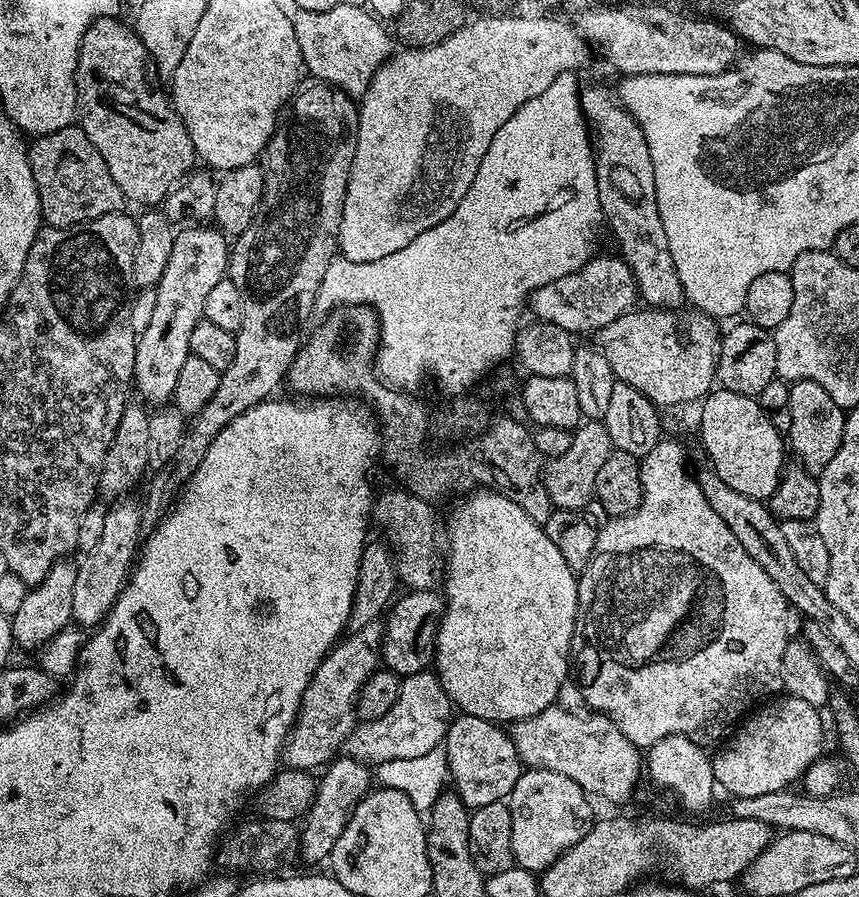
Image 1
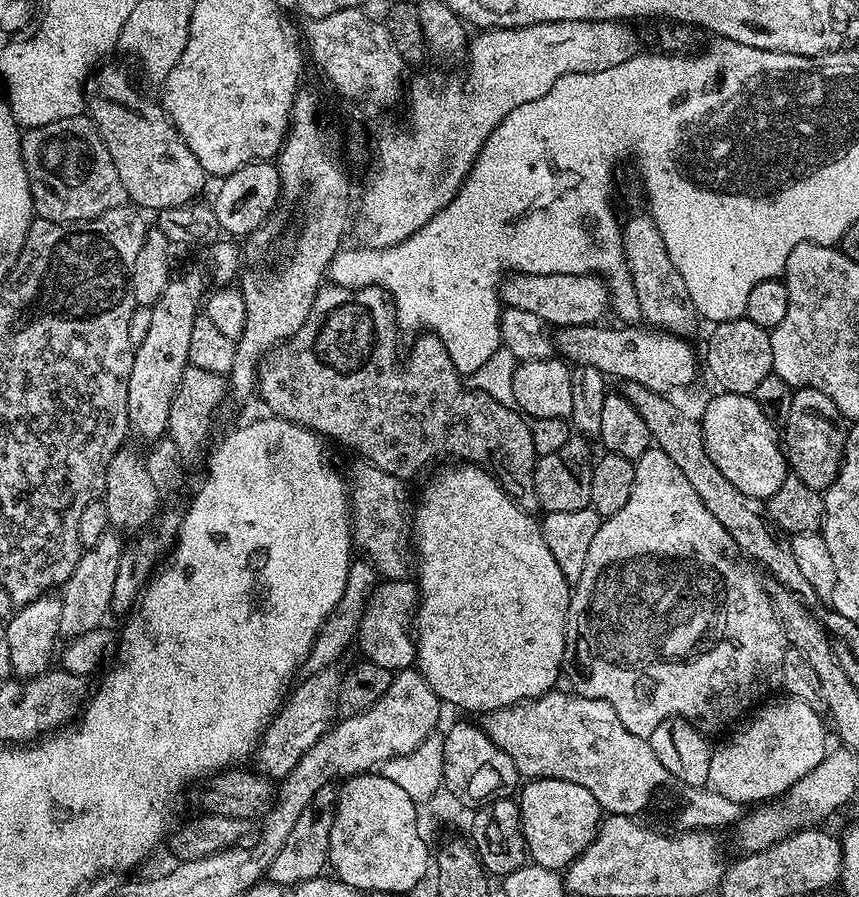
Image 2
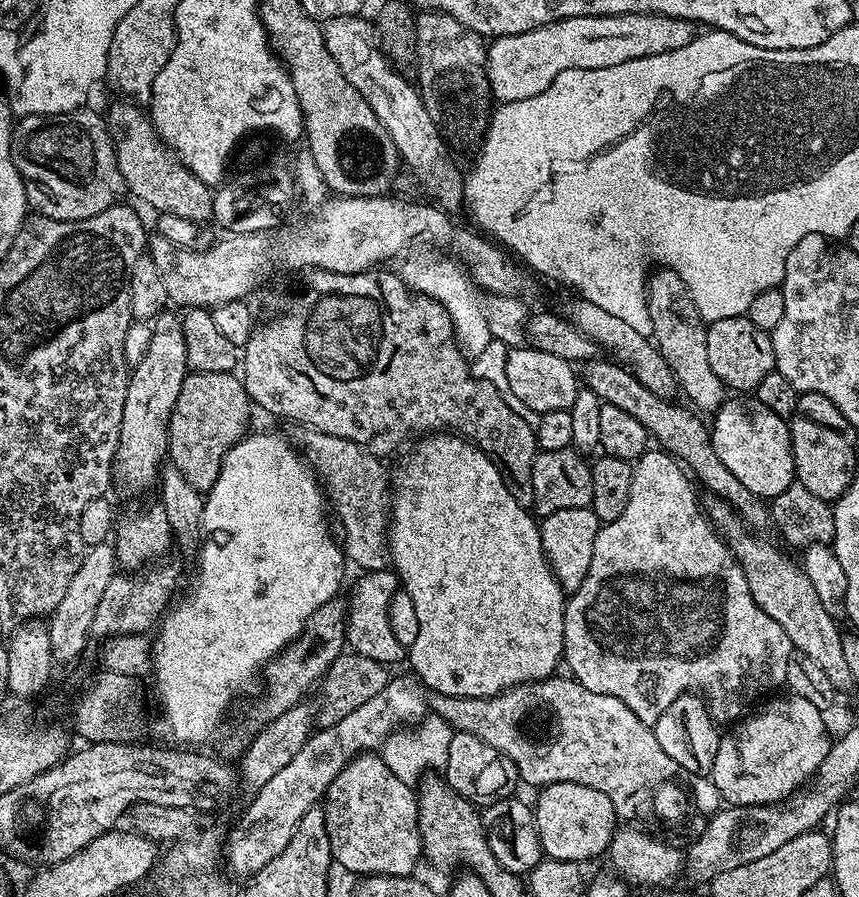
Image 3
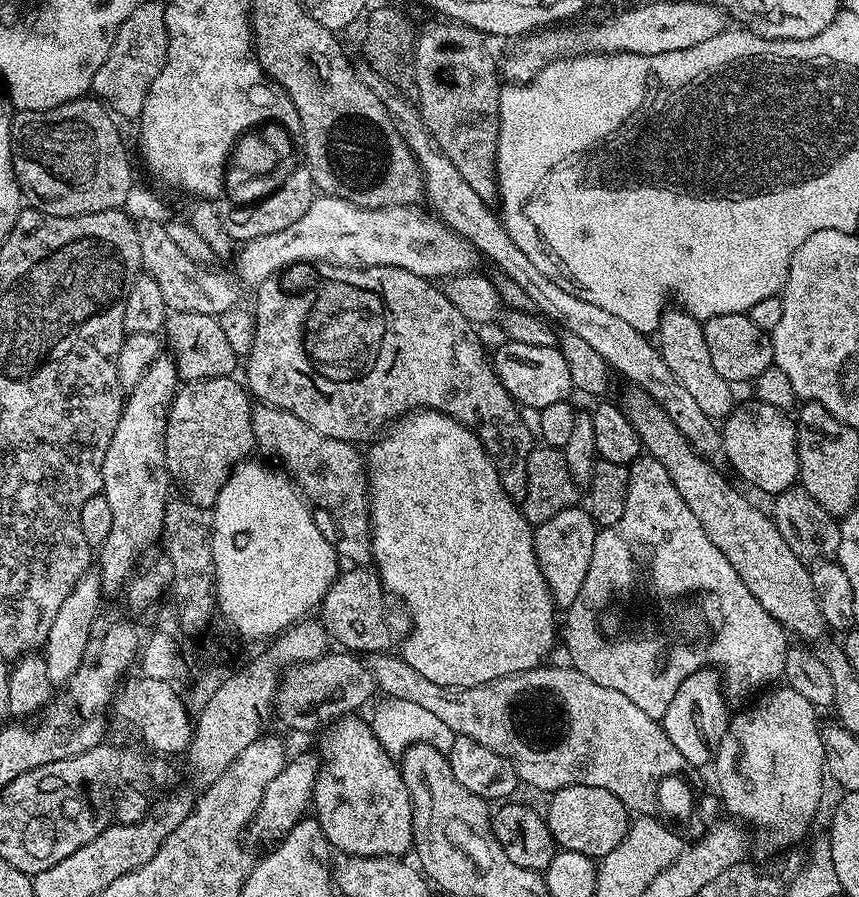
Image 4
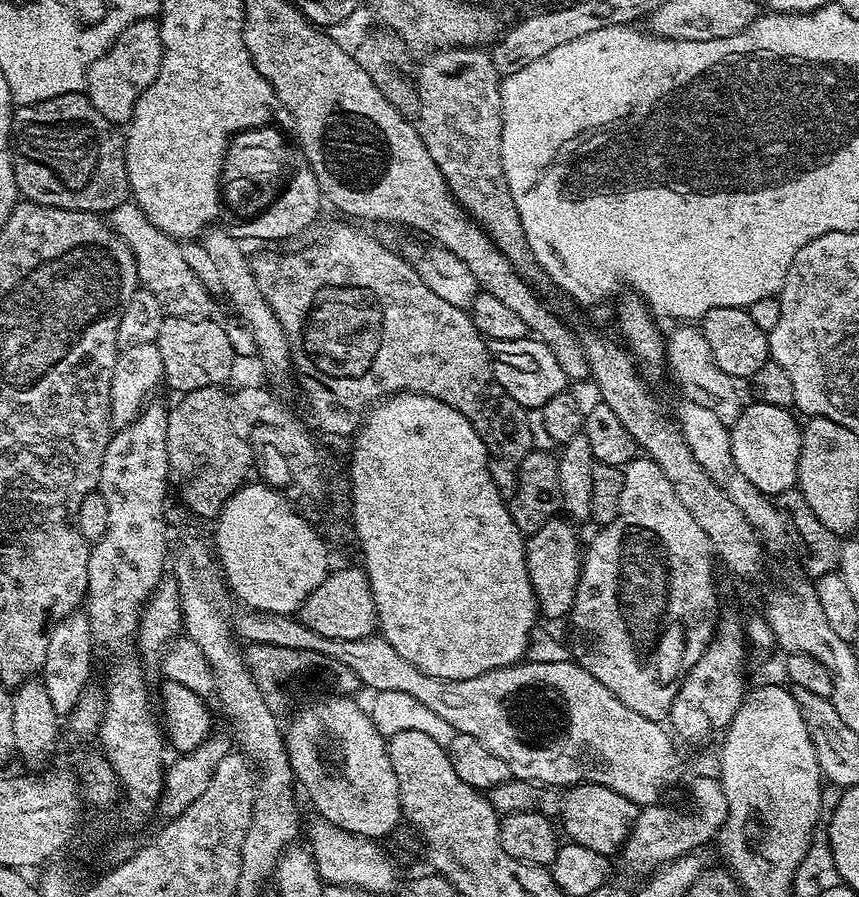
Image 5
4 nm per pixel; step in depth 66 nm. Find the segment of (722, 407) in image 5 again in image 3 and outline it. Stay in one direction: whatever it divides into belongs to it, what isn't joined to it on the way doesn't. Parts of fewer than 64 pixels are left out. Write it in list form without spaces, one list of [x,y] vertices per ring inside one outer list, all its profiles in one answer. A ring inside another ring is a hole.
[[[657,267],[647,277],[646,324],[647,320],[652,327],[651,339],[664,361],[670,366],[679,391],[688,395],[687,403],[701,413],[715,413],[726,399],[726,389],[718,374],[714,374],[710,358],[706,354],[708,324],[698,314],[692,292],[686,286],[686,282],[673,268]]]

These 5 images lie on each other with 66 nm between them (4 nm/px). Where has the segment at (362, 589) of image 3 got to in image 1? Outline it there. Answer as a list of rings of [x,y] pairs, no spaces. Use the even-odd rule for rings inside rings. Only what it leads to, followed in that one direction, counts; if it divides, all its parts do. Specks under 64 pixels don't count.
[[[408,590],[403,594],[393,599],[383,617],[378,653],[383,667],[401,678],[429,671],[433,667],[436,654],[436,629],[440,626],[445,605],[441,593],[436,590],[427,592]]]

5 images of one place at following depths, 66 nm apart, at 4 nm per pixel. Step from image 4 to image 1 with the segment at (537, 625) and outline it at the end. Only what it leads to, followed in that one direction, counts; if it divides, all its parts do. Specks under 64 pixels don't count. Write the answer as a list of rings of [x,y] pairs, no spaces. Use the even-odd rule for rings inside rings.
[[[473,490],[460,500],[452,508],[452,513],[448,516],[448,528],[446,524],[446,579],[442,584],[442,596],[446,601],[444,605],[444,614],[440,618],[440,626],[436,629],[436,654],[434,657],[434,671],[446,694],[453,702],[453,705],[463,715],[477,716],[478,718],[486,718],[487,720],[495,720],[497,722],[515,722],[525,720],[534,714],[542,714],[542,710],[553,707],[557,703],[556,695],[560,692],[560,687],[564,684],[564,679],[570,676],[570,653],[576,635],[576,611],[578,610],[578,576],[573,572],[570,566],[566,566],[566,558],[562,558],[562,554],[558,551],[558,546],[554,546],[554,542],[550,542],[550,538],[545,534],[543,527],[538,522],[534,522],[534,518],[530,518],[530,514],[526,514],[526,510],[522,510],[522,506],[518,506],[518,502],[510,502],[510,498],[506,498],[501,492],[493,492],[491,490]]]

